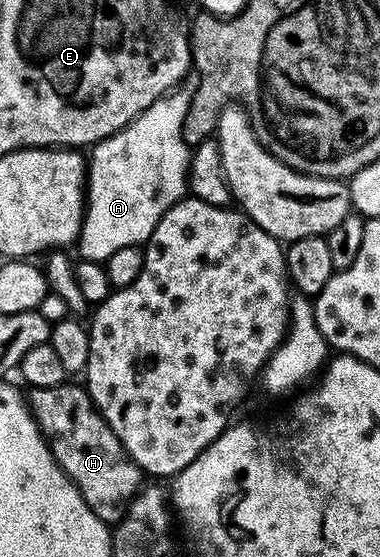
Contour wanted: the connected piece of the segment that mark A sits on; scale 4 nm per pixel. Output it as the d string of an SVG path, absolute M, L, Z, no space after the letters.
M177 88L170 94L163 94L146 112L142 112L129 126L111 134L109 138L95 143L86 158L86 205L84 223L80 229L79 257L86 262L107 262L118 248L130 248L147 243L158 220L170 207L185 197L188 190L188 160L190 148L182 140L182 120L188 111L191 93Z

